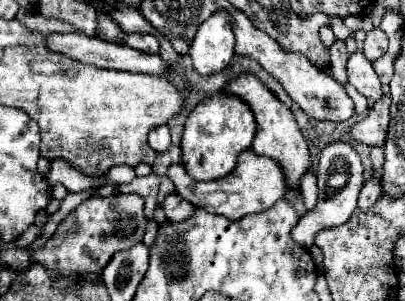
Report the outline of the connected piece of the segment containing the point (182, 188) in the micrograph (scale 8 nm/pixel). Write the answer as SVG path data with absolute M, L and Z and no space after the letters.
M251 149L243 151L237 157L237 167L233 169L233 173L227 177L221 177L221 179L193 181L193 177L189 177L189 173L185 173L185 165L181 161L171 165L167 175L173 181L175 191L185 201L189 201L193 207L203 207L207 213L223 215L223 217L229 217L235 221L249 213L257 213L257 211L265 211L269 207L273 207L287 193L285 177L283 177L283 171L279 169L279 165L275 161L271 161L269 157L259 157Z

